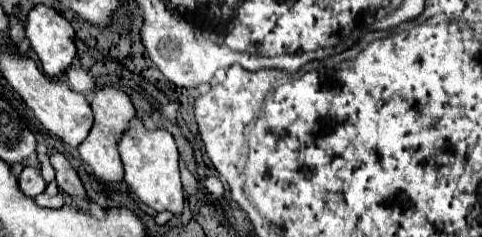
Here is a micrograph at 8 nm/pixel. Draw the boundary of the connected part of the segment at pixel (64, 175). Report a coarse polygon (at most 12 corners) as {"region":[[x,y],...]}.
{"region":[[58,150],[50,152],[60,190],[88,210],[84,186],[72,164]]}

